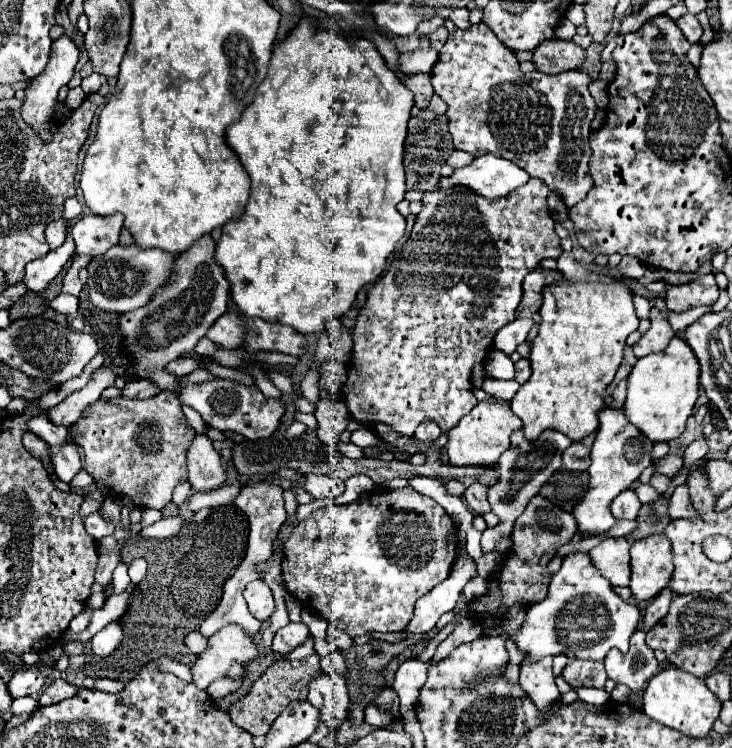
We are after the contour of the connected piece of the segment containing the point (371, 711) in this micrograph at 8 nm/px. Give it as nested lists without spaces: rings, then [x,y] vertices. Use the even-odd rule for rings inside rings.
[[[371,704],[371,706],[365,708],[365,722],[367,722],[369,726],[381,728],[381,726],[389,726],[389,724],[391,724],[391,716]]]

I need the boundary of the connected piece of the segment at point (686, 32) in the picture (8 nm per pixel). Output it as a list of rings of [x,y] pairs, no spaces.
[[[693,14],[681,16],[681,18],[677,20],[677,26],[679,26],[679,30],[683,32],[683,36],[685,36],[691,44],[699,42],[699,38],[701,38],[701,34],[703,34],[703,28],[701,28],[699,20],[697,20]]]

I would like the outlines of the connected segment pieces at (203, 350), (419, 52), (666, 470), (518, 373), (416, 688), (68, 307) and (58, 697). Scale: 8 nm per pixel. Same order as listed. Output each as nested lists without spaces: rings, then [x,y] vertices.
[[[203,336],[203,338],[197,342],[197,346],[195,346],[195,352],[197,352],[199,356],[203,356],[203,358],[213,356],[215,350],[217,350],[217,346],[215,346],[207,336]]]
[[[415,48],[413,52],[405,52],[405,54],[399,54],[399,60],[397,60],[397,70],[405,76],[411,76],[411,74],[421,74],[421,72],[431,72],[435,62],[437,62],[437,56],[439,52],[435,48]]]
[[[667,454],[665,458],[655,460],[655,470],[659,474],[669,476],[669,478],[673,478],[681,470],[681,466],[683,466],[683,458],[681,456],[675,456],[675,454]]]
[[[521,358],[521,360],[515,364],[515,380],[517,380],[519,384],[525,384],[525,382],[529,380],[529,376],[531,376],[531,364],[529,364],[529,360]]]
[[[405,660],[393,682],[393,690],[399,694],[403,708],[413,708],[419,700],[419,692],[427,680],[427,664],[421,660]]]
[[[59,294],[55,300],[49,302],[49,306],[65,316],[73,316],[77,312],[77,298],[69,294]]]
[[[59,678],[55,682],[51,682],[41,694],[39,694],[39,706],[49,706],[49,704],[57,704],[65,698],[71,698],[73,694],[77,694],[77,686],[69,684],[67,680]]]

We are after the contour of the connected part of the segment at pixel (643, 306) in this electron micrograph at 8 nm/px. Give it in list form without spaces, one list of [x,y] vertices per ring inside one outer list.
[[[633,294],[633,301],[637,316],[639,316],[639,318],[649,318],[651,311],[649,300],[643,296]]]

